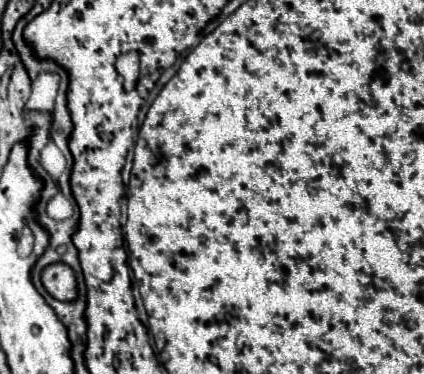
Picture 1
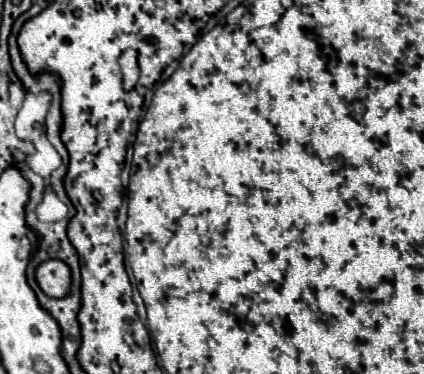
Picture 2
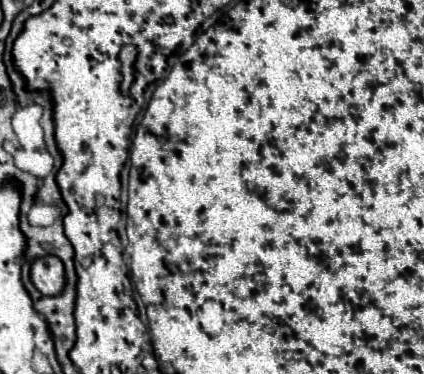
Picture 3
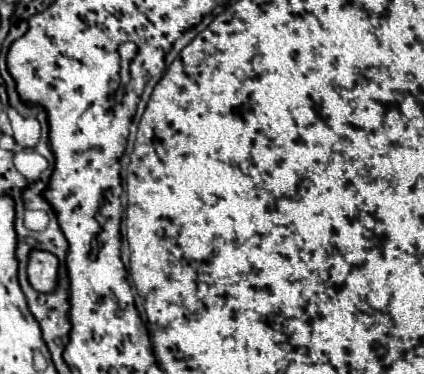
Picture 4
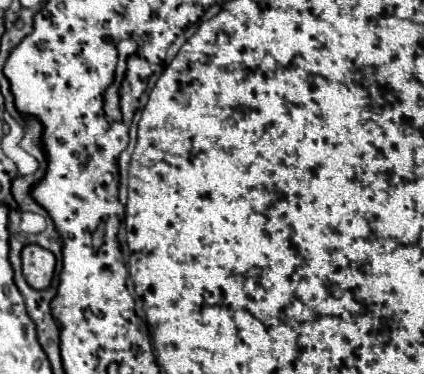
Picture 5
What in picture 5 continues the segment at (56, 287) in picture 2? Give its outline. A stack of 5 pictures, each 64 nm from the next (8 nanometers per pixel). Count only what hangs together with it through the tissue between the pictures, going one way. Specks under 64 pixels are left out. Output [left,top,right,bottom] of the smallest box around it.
[22,244,56,288]

